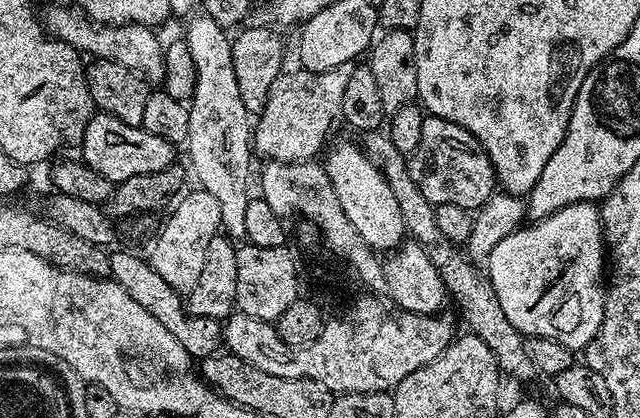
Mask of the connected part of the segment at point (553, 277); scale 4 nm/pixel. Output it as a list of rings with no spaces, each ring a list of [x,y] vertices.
[[[574,203],[549,217],[528,222],[518,231],[509,233],[509,237],[505,237],[505,241],[500,241],[494,247],[493,253],[489,253],[489,257],[485,260],[485,274],[493,285],[493,293],[497,293],[497,301],[501,301],[501,310],[505,312],[505,317],[509,317],[509,321],[513,321],[513,325],[518,331],[523,332],[524,336],[563,337],[566,331],[575,331],[578,327],[583,327],[584,336],[587,339],[597,337],[603,320],[603,297],[605,294],[605,240],[600,208],[595,203]]]

